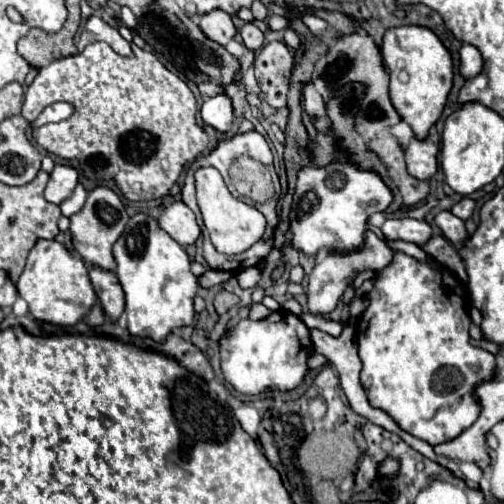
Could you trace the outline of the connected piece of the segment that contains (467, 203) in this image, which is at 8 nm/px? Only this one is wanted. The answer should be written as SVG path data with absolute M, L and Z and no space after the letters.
M465 196L465 198L461 198L461 200L451 208L451 212L453 212L455 216L459 216L461 220L467 220L467 218L473 214L473 208L475 208L475 202Z

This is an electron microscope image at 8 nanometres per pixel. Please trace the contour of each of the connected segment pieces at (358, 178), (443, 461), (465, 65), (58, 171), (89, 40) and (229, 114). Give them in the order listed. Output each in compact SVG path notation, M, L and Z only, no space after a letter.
M347 152L335 156L327 166L307 166L299 170L297 188L291 206L291 244L305 254L321 250L351 252L363 246L367 218L373 212L385 212L393 202L393 194L375 170L363 170Z
M345 326L343 332L341 332L341 336L329 336L329 334L321 332L321 330L315 330L315 332L311 332L311 342L313 342L313 348L315 348L319 354L323 354L323 356L327 358L327 362L331 362L333 368L337 370L339 380L341 380L341 388L343 388L343 392L345 392L345 396L347 396L351 408L353 408L357 414L365 416L369 422L373 422L373 424L377 424L377 426L381 426L381 428L385 428L385 430L389 430L389 432L393 432L393 434L397 434L397 436L399 436L401 440L405 440L411 448L415 448L415 450L421 452L423 456L431 458L432 461L437 462L441 466L450 470L456 477L463 479L469 487L474 489L478 488L478 483L467 480L455 462L446 457L437 456L437 454L433 452L431 444L427 444L425 440L419 440L419 438L407 434L405 430L401 430L401 428L397 426L397 422L395 422L385 410L381 410L381 408L373 408L373 406L369 404L369 400L367 400L367 396L365 396L365 392L363 392L363 386L361 386L361 382L359 382L361 360L359 360L359 356L357 356L357 342L355 342L355 328L353 328L353 326Z
M463 44L461 50L459 50L459 58L461 58L459 72L461 72L465 78L473 78L473 76L477 76L477 74L483 70L481 52L479 52L473 44Z
M55 164L53 172L51 172L51 180L45 188L45 198L53 204L61 204L67 196L71 196L77 182L79 182L79 174L73 166Z
M91 16L77 40L77 50L83 52L83 48L87 44L93 44L93 42L107 42L117 54L121 56L131 56L131 46L129 42L125 42L121 38L121 34L117 32L117 28L109 26L107 22L103 22L99 16Z
M217 94L207 98L201 106L201 118L205 124L217 128L219 132L227 132L233 122L233 106L227 94Z

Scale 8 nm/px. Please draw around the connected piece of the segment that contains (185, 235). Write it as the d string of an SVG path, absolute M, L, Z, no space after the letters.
M173 202L159 216L159 226L181 246L195 244L199 238L199 228L195 222L195 214L185 206L185 202Z

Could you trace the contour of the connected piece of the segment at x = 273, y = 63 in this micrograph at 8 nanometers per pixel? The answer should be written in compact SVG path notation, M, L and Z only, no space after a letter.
M269 42L263 46L253 66L263 100L275 110L285 108L293 70L293 54L285 42Z

